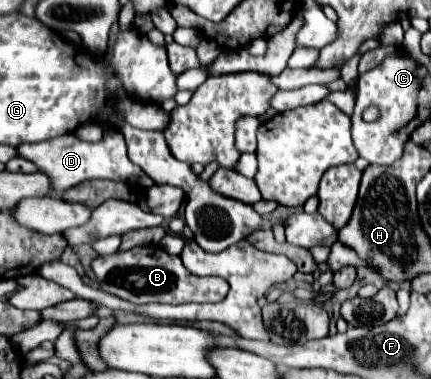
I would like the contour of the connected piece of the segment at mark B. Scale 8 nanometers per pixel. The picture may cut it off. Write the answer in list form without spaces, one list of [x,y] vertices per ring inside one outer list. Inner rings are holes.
[[[157,245],[133,247],[123,253],[97,257],[91,261],[91,269],[97,277],[99,289],[131,303],[217,303],[221,301],[229,285],[221,277],[195,277],[191,275],[179,257],[169,255]]]

